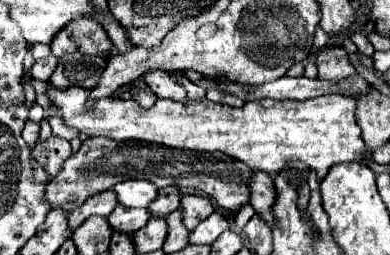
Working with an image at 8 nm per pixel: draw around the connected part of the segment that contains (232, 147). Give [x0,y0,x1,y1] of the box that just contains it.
[49,86,365,180]

